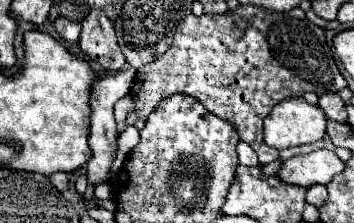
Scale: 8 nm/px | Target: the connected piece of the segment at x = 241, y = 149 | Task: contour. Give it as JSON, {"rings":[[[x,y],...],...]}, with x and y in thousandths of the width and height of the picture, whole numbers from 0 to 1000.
{"rings":[[[675,632],[669,641],[669,695],[675,695],[675,731],[681,740],[732,740],[732,722],[726,722],[726,695],[720,695],[720,677],[692,641],[692,632]]]}

